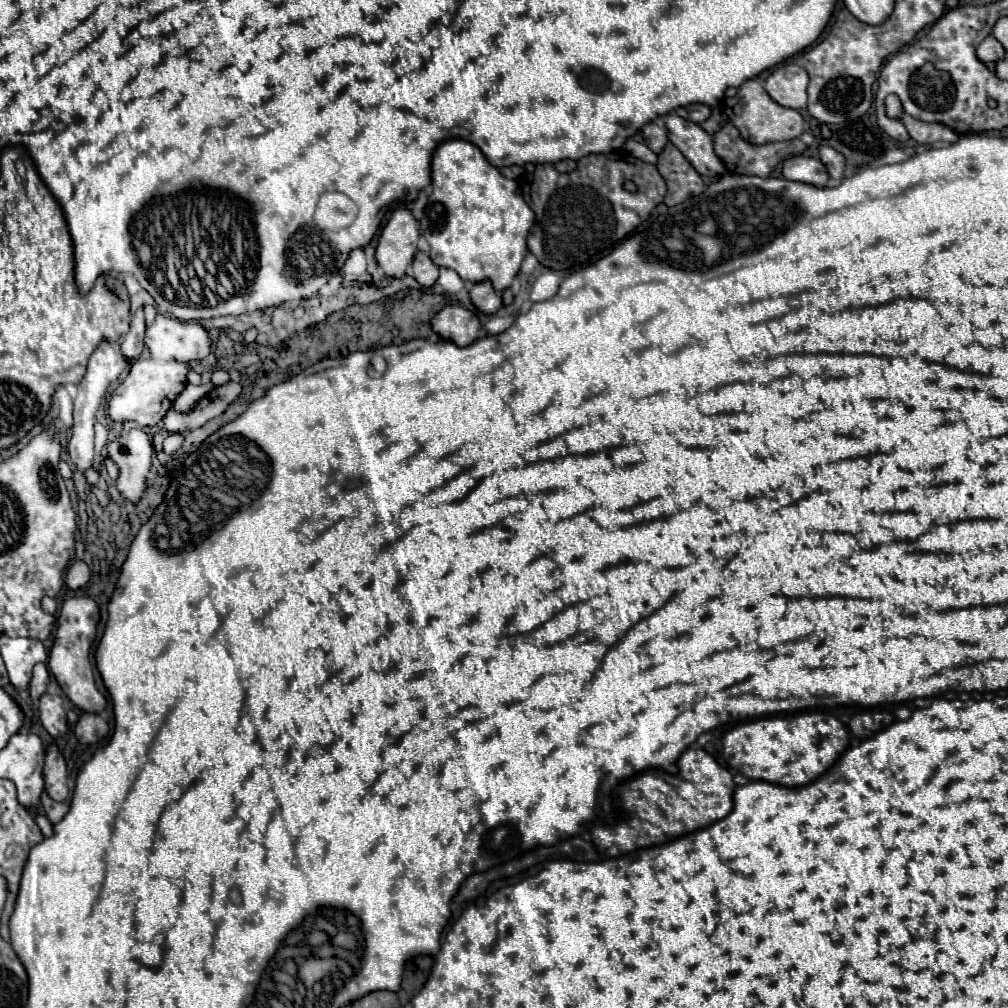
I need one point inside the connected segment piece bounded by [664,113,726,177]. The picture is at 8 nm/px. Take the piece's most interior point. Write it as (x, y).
(697, 146)

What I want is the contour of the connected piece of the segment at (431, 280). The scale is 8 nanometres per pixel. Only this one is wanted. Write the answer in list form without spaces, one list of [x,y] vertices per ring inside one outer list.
[[[418,251],[414,255],[414,279],[422,285],[422,287],[432,287],[438,279],[438,267],[432,263],[432,259],[424,253],[424,251]]]

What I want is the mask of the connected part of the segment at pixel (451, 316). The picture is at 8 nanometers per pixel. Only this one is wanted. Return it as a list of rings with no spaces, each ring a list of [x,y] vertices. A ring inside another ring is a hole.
[[[448,305],[442,311],[438,311],[432,319],[432,329],[440,337],[460,347],[468,347],[470,343],[486,335],[486,331],[482,331],[482,323],[476,317],[476,313],[462,305]]]

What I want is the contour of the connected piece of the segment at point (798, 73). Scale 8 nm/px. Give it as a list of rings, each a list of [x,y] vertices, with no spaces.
[[[784,63],[778,65],[766,79],[768,95],[784,107],[790,109],[804,109],[806,107],[806,87],[808,87],[808,73],[794,65]]]

